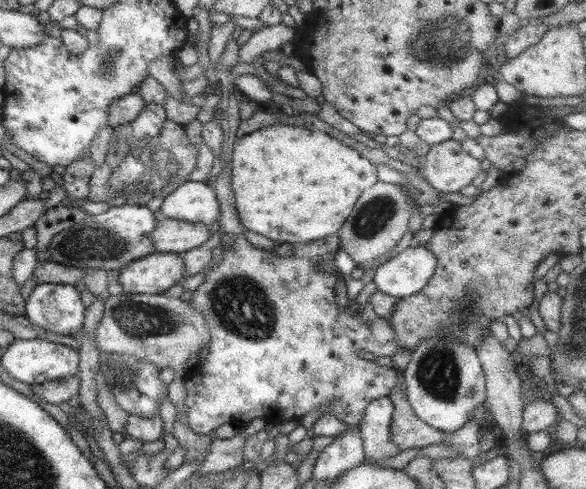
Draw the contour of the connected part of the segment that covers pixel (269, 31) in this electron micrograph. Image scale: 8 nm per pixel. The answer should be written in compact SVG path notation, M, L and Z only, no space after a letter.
M279 23L266 26L262 30L254 32L249 40L240 47L240 62L251 63L256 57L263 55L265 51L274 51L294 39L296 29Z

